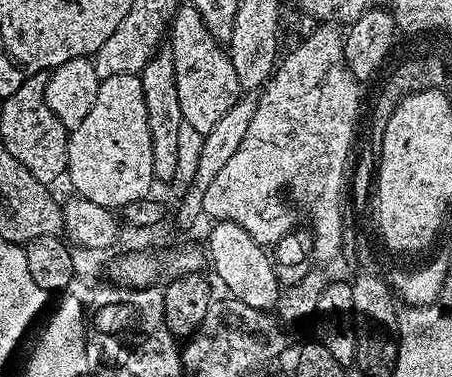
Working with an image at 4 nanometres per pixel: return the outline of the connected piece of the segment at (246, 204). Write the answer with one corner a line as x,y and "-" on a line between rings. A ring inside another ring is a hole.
319,25
316,31
311,31
303,40
300,41
299,47
295,47
291,52
284,54
280,58
276,69
271,74
271,80
267,82
267,86
262,88
257,95
257,113
253,113
253,122
249,124
249,129
245,129
245,141
241,141
241,145
237,148
237,153
233,153
231,160
227,161
213,179
213,184
205,192
203,199
204,214
216,222
231,222
241,226
258,244
266,247
273,247
279,243
281,237
285,236
291,230
294,230
295,217
283,197
285,191
289,191
292,197
303,206
306,207
311,214
311,224
309,224
312,232
313,249
312,256
316,262
329,263
341,251
343,245
343,232
345,226
342,223
342,215
338,208
339,192
343,184
343,170
346,170
345,157
348,156
348,150
351,148
351,129
355,119
356,94
355,85
351,81
350,75
347,75
347,62
345,61
345,53
343,52
344,36
341,34
340,28
335,25

